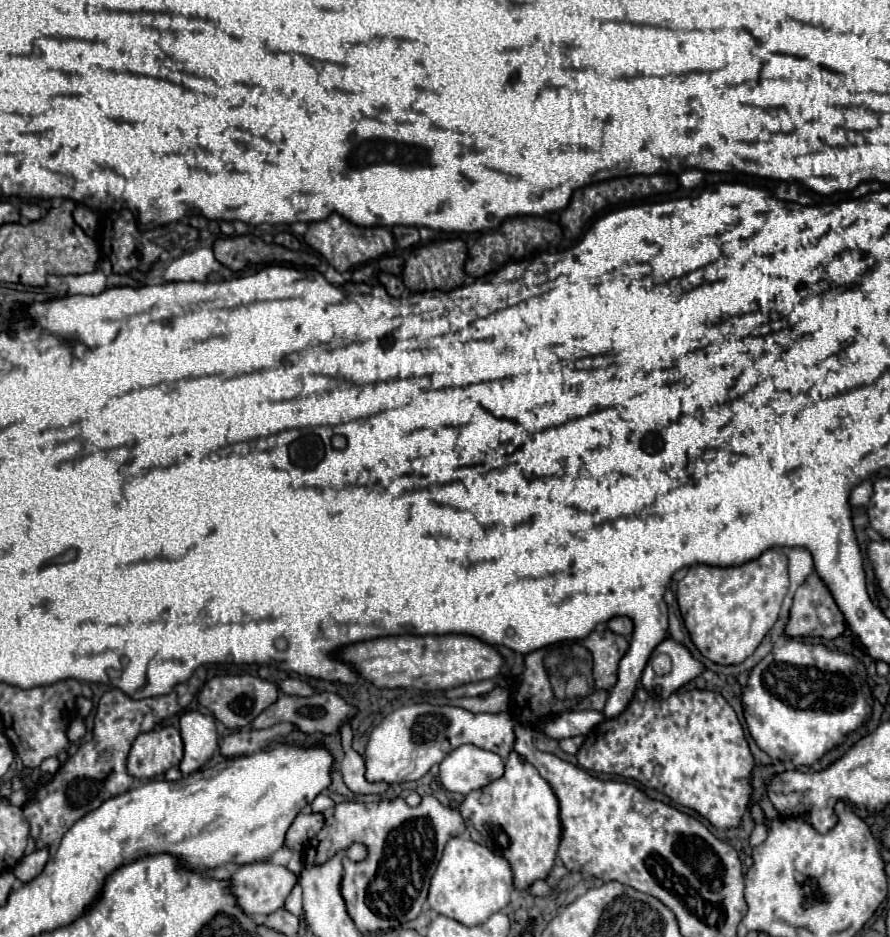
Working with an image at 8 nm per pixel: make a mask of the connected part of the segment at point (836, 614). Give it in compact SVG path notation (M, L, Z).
M817 573L797 589L793 597L791 617L785 633L791 637L825 637L835 639L845 629L845 619L835 605L829 589Z

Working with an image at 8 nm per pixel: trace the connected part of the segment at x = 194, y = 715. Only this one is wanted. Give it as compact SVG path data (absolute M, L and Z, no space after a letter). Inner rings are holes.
M187 711L179 723L181 739L185 745L185 757L179 765L183 775L201 769L217 749L217 731L211 715L199 711Z

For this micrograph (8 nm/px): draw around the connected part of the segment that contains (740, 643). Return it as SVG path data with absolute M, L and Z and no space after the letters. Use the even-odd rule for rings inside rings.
M767 549L761 557L737 567L693 565L677 583L677 603L693 643L707 653L707 659L735 665L743 663L775 625L787 589L787 555Z

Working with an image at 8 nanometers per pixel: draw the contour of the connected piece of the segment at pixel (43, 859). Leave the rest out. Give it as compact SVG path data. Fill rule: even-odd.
M35 851L31 855L25 855L13 869L13 875L21 881L21 883L29 883L33 877L37 877L37 873L41 873L41 869L45 867L49 855L47 851Z

